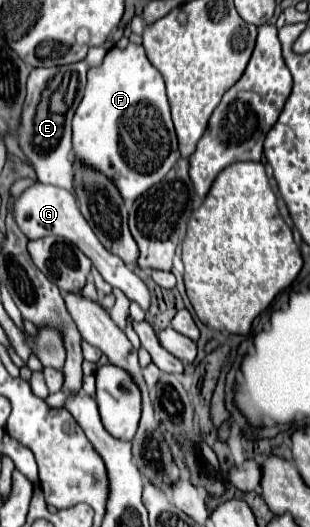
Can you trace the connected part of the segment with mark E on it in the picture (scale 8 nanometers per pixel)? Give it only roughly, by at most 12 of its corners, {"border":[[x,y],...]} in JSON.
{"border":[[35,67],[19,145],[37,179],[73,191],[71,119],[87,69]]}

